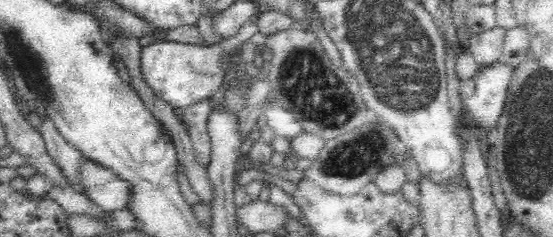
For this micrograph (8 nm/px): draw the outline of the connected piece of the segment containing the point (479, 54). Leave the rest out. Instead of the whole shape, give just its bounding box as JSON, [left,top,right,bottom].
[465,27,506,69]

